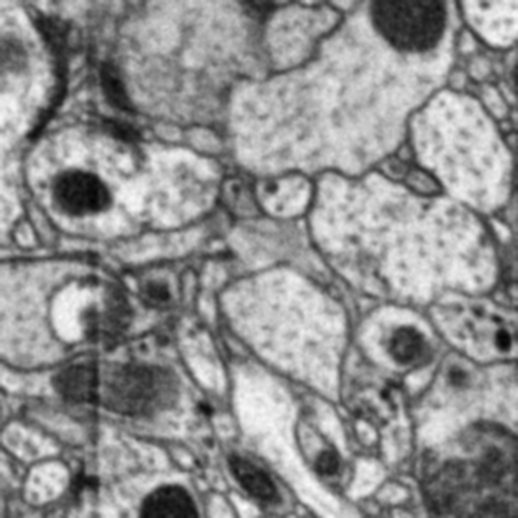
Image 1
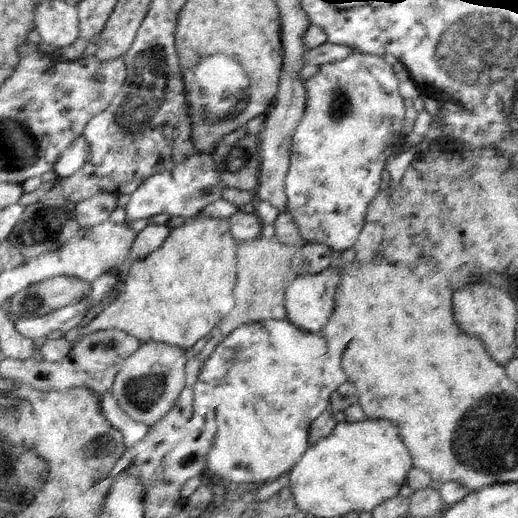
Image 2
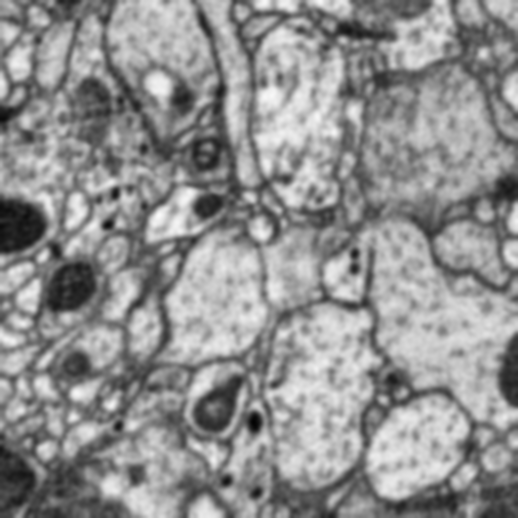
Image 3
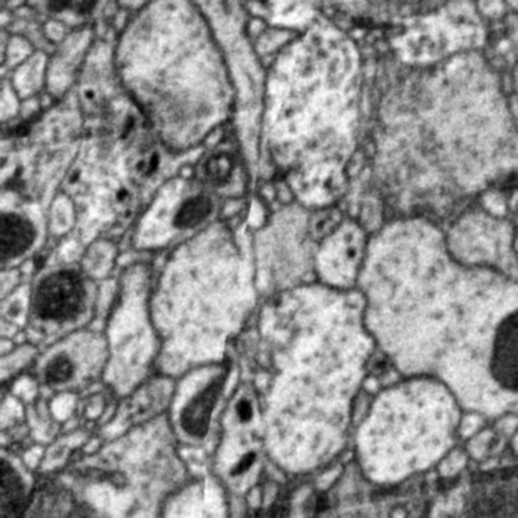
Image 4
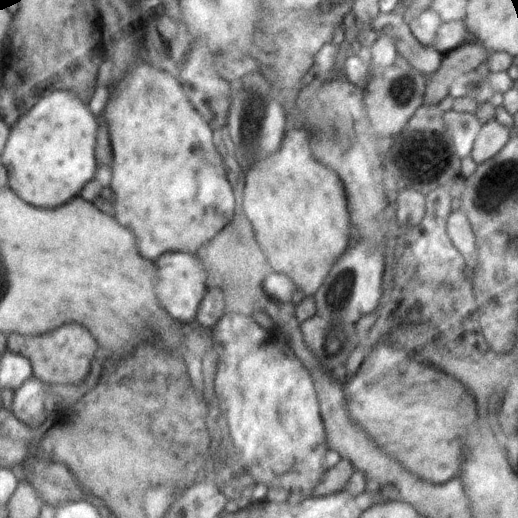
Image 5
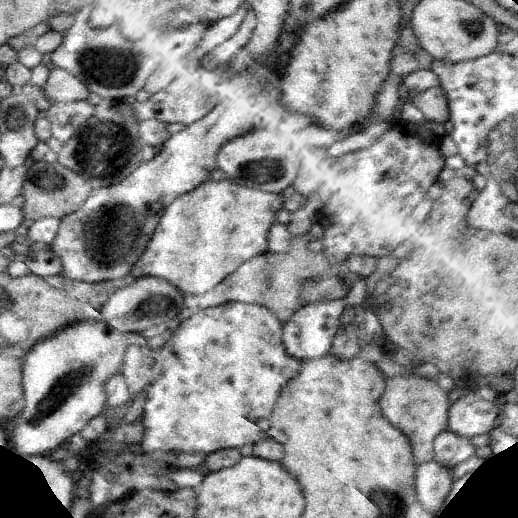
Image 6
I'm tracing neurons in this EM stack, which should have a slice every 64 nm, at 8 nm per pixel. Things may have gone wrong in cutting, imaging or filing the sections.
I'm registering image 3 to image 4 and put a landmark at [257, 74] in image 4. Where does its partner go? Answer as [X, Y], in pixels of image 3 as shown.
[246, 57]

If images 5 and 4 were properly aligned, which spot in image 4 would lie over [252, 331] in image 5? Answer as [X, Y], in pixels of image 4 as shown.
[296, 184]

